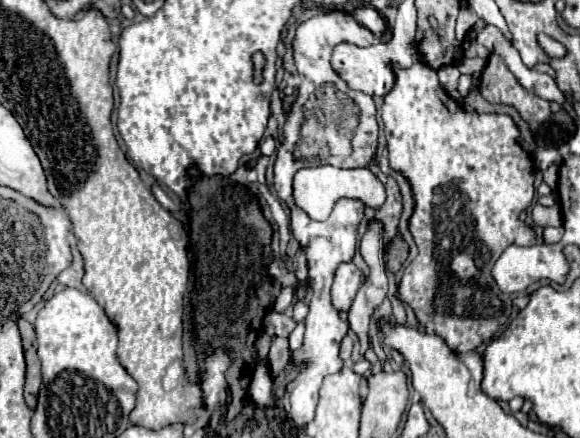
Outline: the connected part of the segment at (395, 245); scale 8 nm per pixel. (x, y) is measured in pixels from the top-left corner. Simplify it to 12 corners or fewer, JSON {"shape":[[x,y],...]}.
{"shape":[[394,236],[386,246],[390,272],[398,272],[408,258],[408,244]]}

